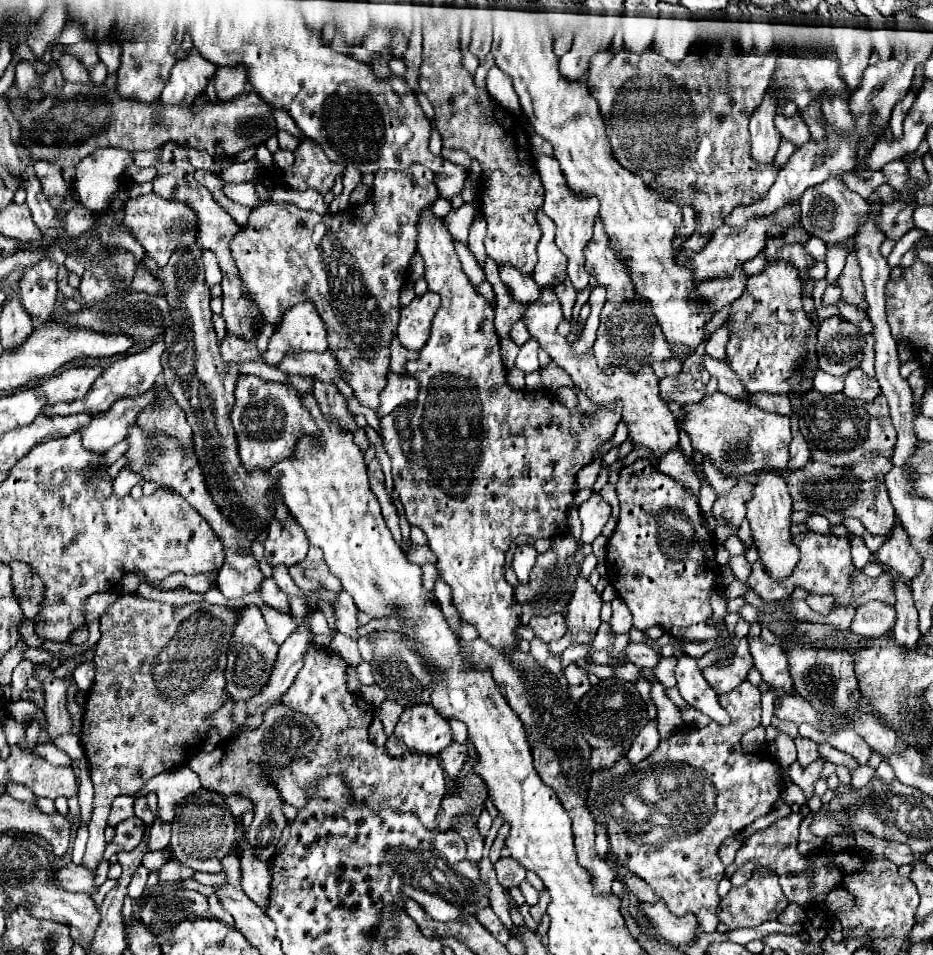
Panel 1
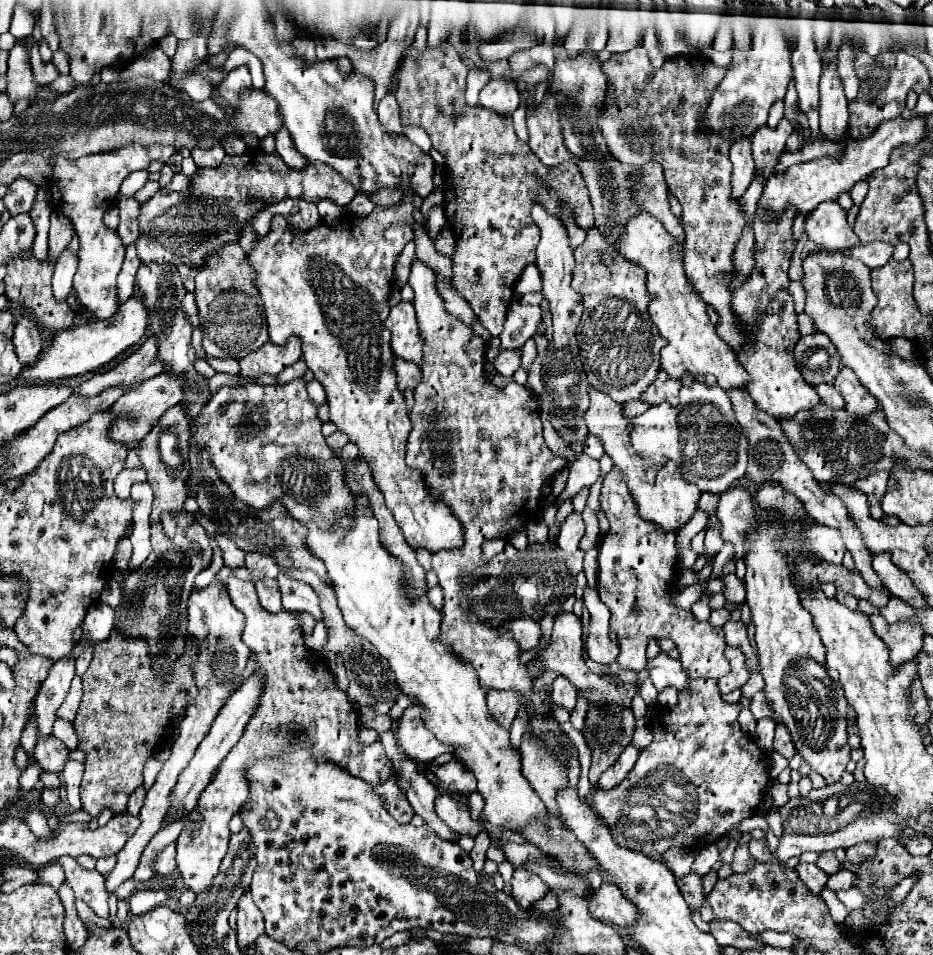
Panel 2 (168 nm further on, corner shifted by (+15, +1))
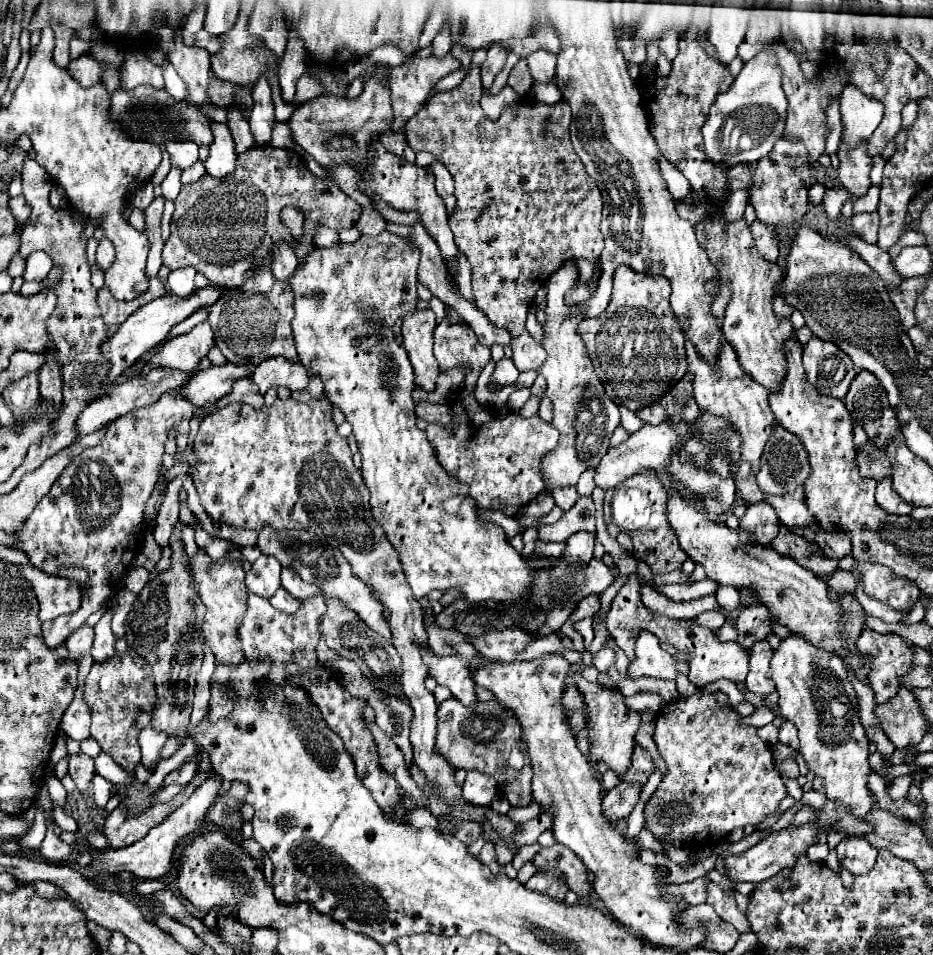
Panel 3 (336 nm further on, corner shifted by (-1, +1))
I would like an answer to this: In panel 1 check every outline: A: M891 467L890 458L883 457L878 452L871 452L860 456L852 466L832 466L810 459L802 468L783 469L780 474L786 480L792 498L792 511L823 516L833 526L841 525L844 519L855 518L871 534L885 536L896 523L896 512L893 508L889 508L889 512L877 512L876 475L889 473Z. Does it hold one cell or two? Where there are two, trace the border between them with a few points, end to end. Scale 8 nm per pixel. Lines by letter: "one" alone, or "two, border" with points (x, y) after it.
A: one

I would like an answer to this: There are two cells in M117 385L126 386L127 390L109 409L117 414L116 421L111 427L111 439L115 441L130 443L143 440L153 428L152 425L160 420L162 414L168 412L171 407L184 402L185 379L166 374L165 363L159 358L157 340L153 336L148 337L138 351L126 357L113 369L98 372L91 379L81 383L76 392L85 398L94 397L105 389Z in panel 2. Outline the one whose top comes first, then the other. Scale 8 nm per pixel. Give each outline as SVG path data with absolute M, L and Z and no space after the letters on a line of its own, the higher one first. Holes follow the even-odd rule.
M150 336L138 351L126 357L113 369L94 374L91 379L81 383L76 392L85 398L94 397L105 389L117 385L129 388L163 372L165 372L165 363L159 358L156 337Z
M163 372L143 383L127 388L124 395L121 395L109 409L117 414L116 421L111 427L111 439L123 443L143 440L153 428L152 425L160 420L162 414L184 402L184 385L184 378Z

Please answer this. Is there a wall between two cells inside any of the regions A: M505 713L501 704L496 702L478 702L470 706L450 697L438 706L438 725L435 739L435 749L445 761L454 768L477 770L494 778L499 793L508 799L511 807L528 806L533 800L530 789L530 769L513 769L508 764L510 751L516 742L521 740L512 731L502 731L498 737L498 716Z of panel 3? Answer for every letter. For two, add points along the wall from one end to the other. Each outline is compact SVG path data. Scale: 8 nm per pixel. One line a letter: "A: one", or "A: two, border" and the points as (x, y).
A: one

